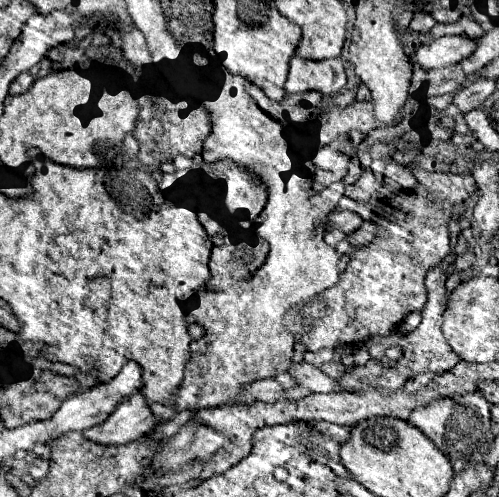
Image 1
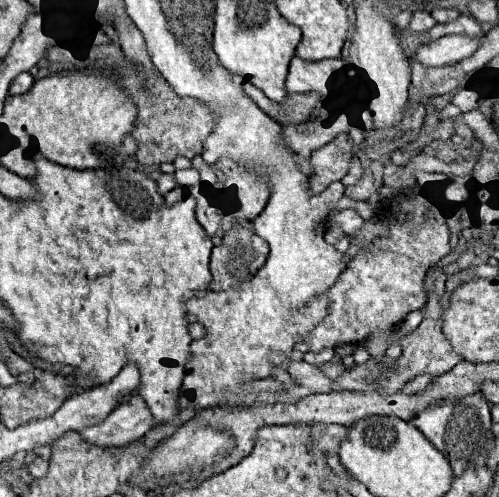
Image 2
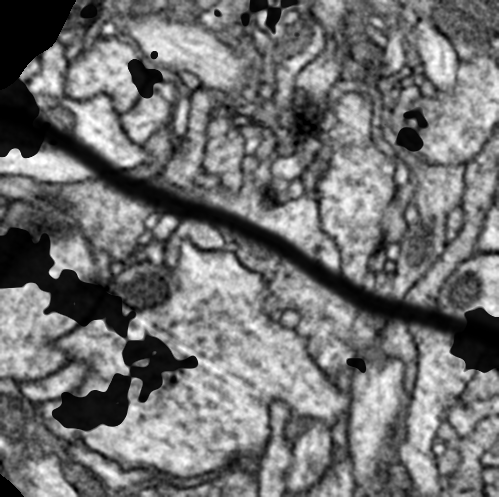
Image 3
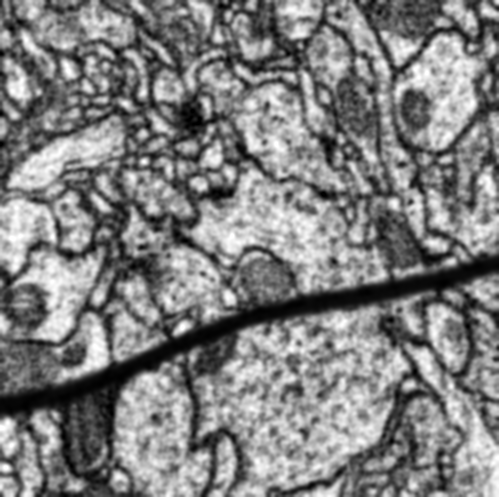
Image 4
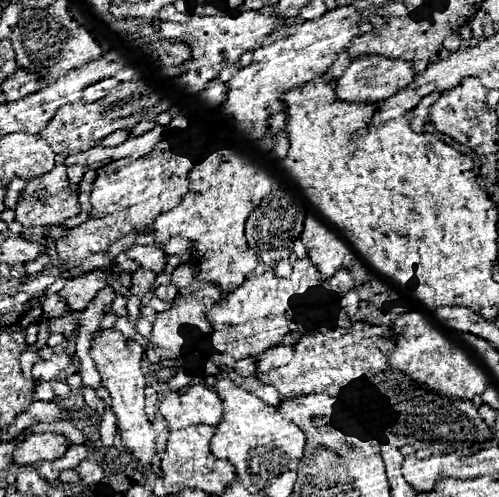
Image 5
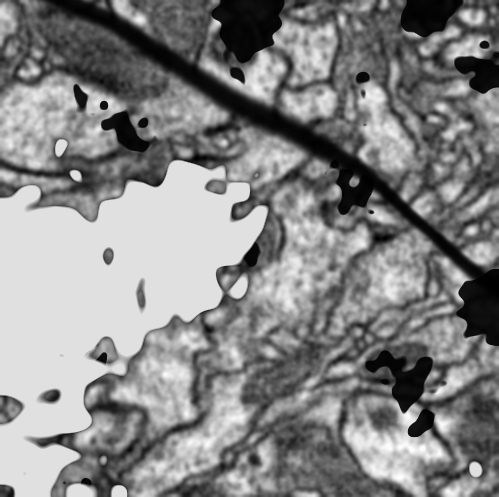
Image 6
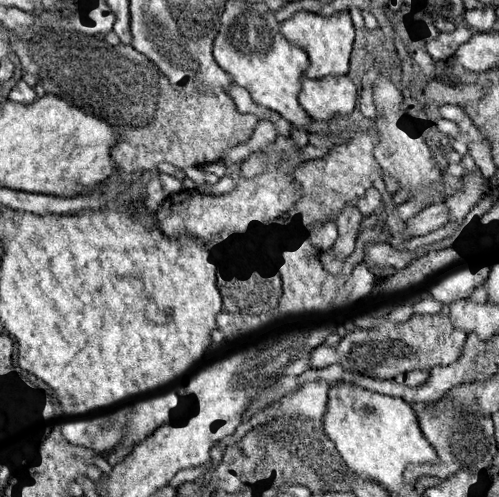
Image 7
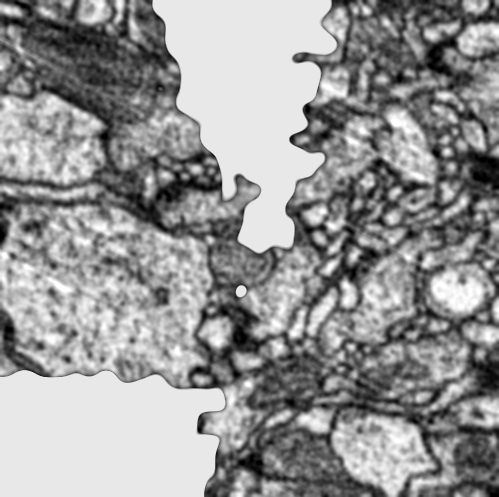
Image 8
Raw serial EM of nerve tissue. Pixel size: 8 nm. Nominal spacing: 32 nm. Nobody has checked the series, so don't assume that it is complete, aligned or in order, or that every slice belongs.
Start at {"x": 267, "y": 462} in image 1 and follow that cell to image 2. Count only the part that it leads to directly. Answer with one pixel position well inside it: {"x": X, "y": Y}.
{"x": 302, "y": 450}

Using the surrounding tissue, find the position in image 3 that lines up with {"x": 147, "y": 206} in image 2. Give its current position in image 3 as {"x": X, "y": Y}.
{"x": 160, "y": 283}

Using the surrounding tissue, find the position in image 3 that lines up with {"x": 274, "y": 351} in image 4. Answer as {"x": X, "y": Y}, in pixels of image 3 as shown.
{"x": 182, "y": 342}

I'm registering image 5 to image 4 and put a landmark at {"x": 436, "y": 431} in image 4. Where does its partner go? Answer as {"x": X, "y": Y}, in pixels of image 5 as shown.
{"x": 464, "y": 101}

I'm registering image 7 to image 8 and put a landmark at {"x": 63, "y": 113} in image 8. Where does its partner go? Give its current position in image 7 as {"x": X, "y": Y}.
{"x": 66, "y": 121}

